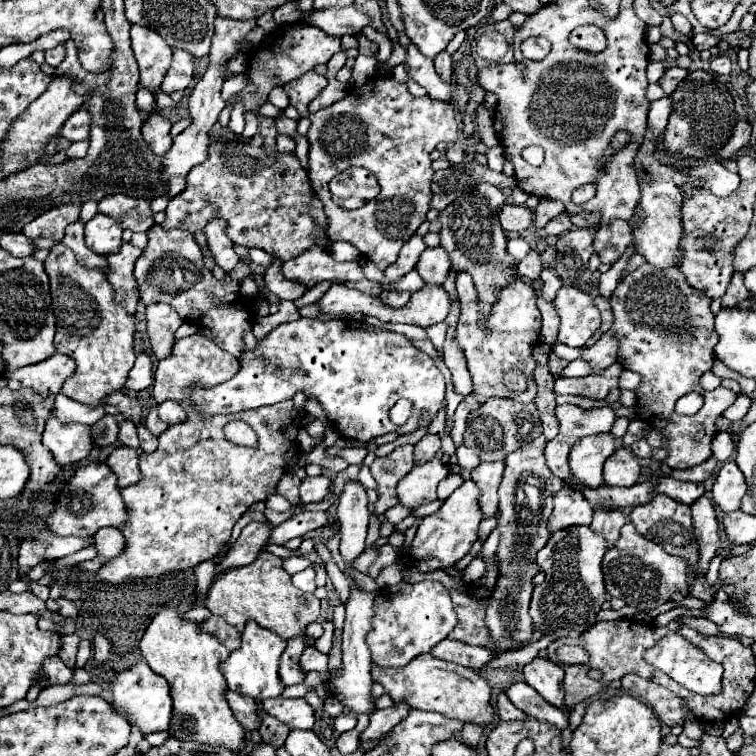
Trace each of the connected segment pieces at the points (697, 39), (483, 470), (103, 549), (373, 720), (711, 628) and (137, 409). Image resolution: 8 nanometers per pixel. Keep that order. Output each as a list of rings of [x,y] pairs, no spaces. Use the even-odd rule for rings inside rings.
[[[694,34],[694,38],[692,38],[692,44],[694,44],[694,48],[696,50],[710,50],[712,46],[716,46],[718,44],[718,40],[720,38],[716,38],[716,36],[712,36],[712,34]]]
[[[482,462],[472,472],[472,482],[480,488],[480,510],[482,518],[492,518],[498,514],[498,486],[502,480],[504,462]]]
[[[104,528],[100,530],[96,536],[96,550],[98,556],[106,556],[106,558],[114,558],[116,554],[124,552],[124,536],[120,534],[120,530],[116,528]]]
[[[392,704],[390,708],[384,710],[376,710],[374,714],[370,714],[370,726],[360,734],[360,742],[364,744],[366,740],[376,740],[380,736],[384,736],[386,732],[390,732],[400,720],[404,720],[408,716],[410,708],[408,704]]]
[[[684,616],[684,618],[682,618],[682,624],[692,626],[694,630],[698,630],[698,632],[702,632],[702,634],[714,634],[714,636],[720,634],[718,626],[716,626],[712,620],[708,620],[708,618],[690,618],[690,616]]]
[[[120,392],[110,394],[108,400],[106,400],[106,404],[118,408],[118,412],[120,412],[124,418],[132,420],[134,424],[140,424],[142,416],[144,416],[140,402],[138,402],[136,398],[130,398],[130,396],[126,396],[126,394],[120,394]]]

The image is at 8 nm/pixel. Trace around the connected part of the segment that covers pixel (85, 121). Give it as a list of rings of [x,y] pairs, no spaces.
[[[86,110],[74,112],[60,130],[60,136],[64,136],[68,142],[88,140],[88,134],[90,134],[90,114]]]

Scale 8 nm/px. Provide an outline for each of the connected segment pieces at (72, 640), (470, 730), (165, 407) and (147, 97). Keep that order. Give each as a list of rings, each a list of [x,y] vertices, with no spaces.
[[[66,634],[66,636],[62,636],[62,640],[60,640],[58,658],[60,658],[64,664],[68,664],[70,668],[72,668],[72,666],[74,666],[74,662],[76,662],[78,642],[80,642],[80,638],[78,638],[76,634]]]
[[[466,724],[460,734],[462,734],[462,740],[464,740],[468,746],[476,748],[478,742],[480,742],[480,738],[482,738],[482,728],[480,728],[478,724]]]
[[[162,402],[160,406],[158,406],[158,418],[160,420],[164,420],[164,422],[168,422],[170,426],[172,424],[180,424],[180,422],[184,422],[186,420],[186,412],[180,408],[180,404],[178,402]]]
[[[140,88],[136,92],[136,106],[138,106],[140,112],[148,114],[154,108],[154,94],[150,90],[146,90],[146,88]]]

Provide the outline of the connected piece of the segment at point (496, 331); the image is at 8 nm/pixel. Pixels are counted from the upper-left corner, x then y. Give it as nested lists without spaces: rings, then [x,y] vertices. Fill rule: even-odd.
[[[460,272],[456,278],[456,290],[458,290],[460,306],[462,306],[460,322],[456,328],[456,342],[464,348],[464,354],[468,360],[468,370],[470,370],[472,382],[474,382],[476,400],[480,404],[484,404],[488,398],[512,398],[516,402],[532,402],[536,398],[536,382],[534,382],[536,360],[534,360],[532,352],[538,342],[540,322],[542,322],[540,310],[536,306],[534,286],[530,282],[514,282],[500,292],[498,304],[494,306],[494,310],[488,318],[490,332],[482,332],[478,328],[478,302],[476,302],[476,290],[474,290],[472,276],[466,272]],[[514,368],[522,370],[528,378],[528,390],[522,394],[510,392],[502,382],[502,376]]]

